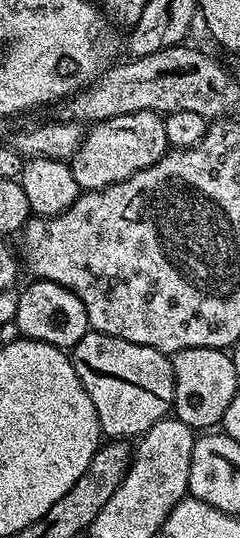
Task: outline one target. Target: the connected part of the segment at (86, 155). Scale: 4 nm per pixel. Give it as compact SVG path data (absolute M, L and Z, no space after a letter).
M139 110L119 114L110 120L98 120L93 128L84 133L78 143L77 152L71 157L71 167L78 189L97 192L131 178L139 170L159 162L159 158L170 151L165 129L165 116L151 110Z

